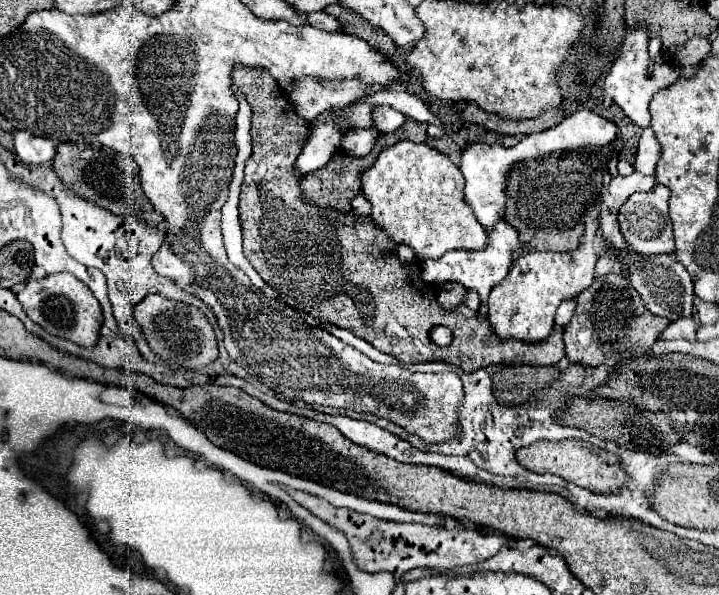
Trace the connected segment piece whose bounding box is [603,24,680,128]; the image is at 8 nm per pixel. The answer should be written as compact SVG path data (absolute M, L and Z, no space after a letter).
M637 24L633 28L627 30L625 38L623 38L623 46L621 46L621 54L615 60L609 76L605 78L605 94L609 100L613 100L627 117L641 128L649 127L651 116L649 113L649 104L655 93L671 86L680 76L680 68L670 64L654 64L649 60L647 54L647 42L649 42L649 34L647 28L643 24Z

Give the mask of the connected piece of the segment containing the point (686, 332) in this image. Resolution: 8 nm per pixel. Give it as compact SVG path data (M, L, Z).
M681 318L671 322L665 330L663 330L663 338L665 340L673 340L673 338L687 338L687 340L695 340L695 332L697 332L699 324L695 318Z

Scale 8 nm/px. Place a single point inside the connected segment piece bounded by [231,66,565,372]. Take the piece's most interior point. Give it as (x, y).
(321, 261)

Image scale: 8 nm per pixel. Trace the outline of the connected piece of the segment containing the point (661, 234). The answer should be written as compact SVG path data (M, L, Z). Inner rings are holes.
M657 184L653 190L645 192L645 194L633 194L621 208L619 212L619 226L621 226L621 234L627 240L627 244L643 254L671 254L675 250L675 242L673 242L673 226L669 220L669 212L667 212L667 200L669 200L669 188Z

